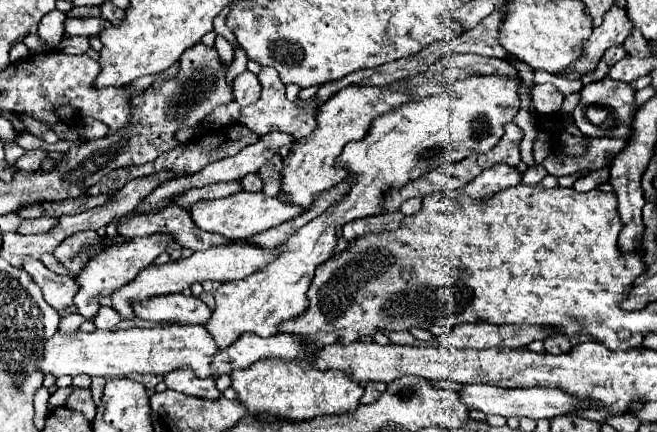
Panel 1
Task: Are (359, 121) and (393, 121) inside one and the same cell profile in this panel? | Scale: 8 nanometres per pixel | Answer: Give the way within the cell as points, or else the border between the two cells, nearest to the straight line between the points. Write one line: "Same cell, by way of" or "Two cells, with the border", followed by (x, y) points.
Two cells, with the border (340, 156), (348, 142), (360, 141), (362, 138), (367, 137), (368, 130), (372, 122), (376, 121), (376, 118), (395, 110), (410, 100)

